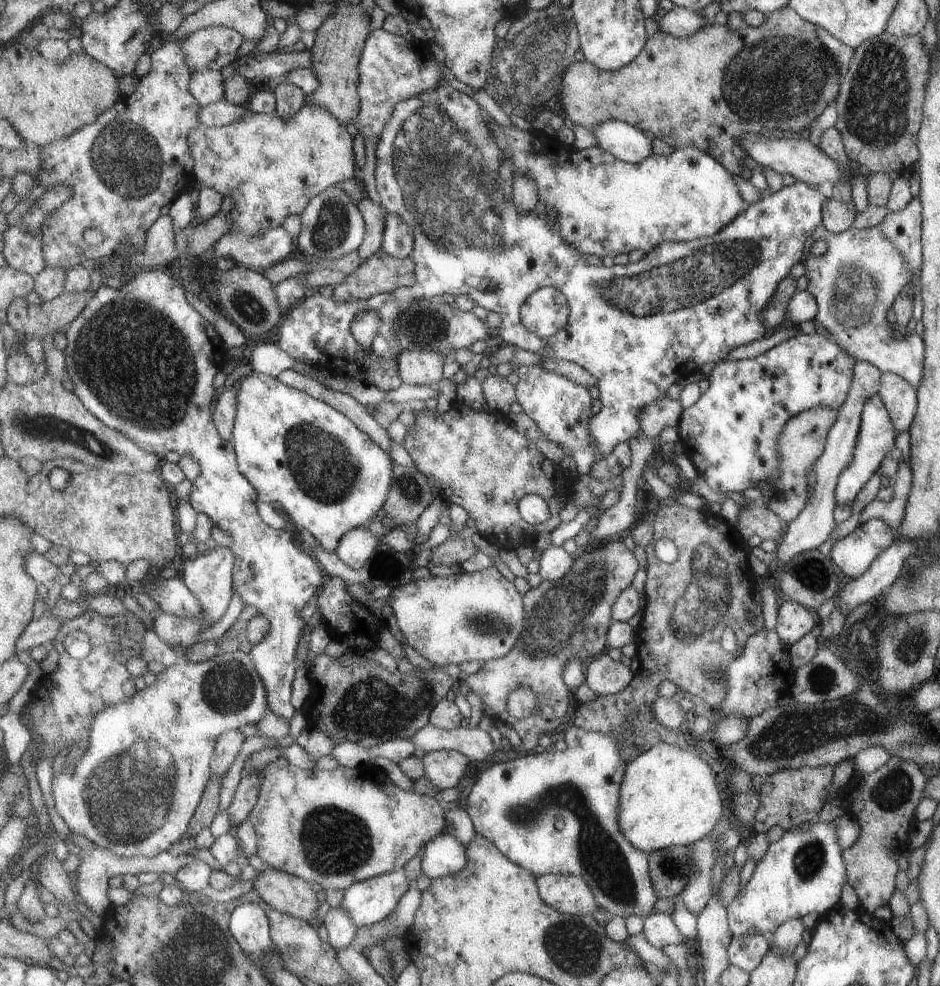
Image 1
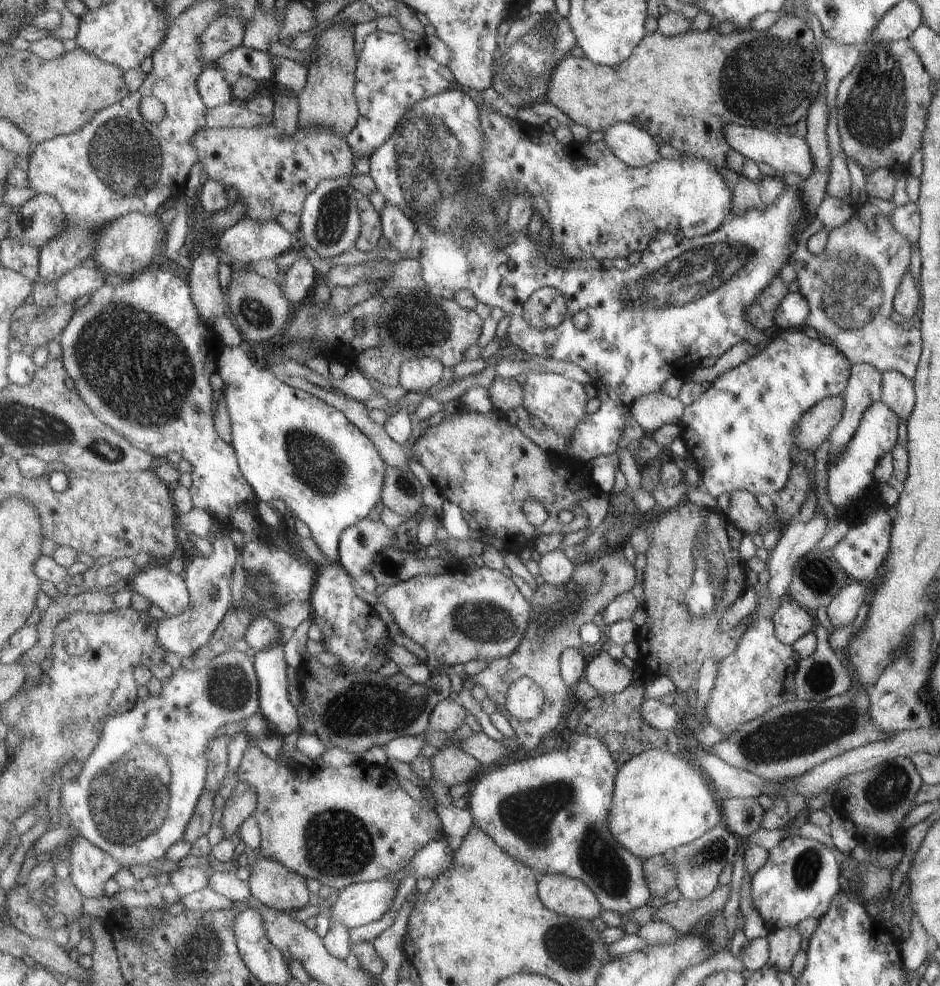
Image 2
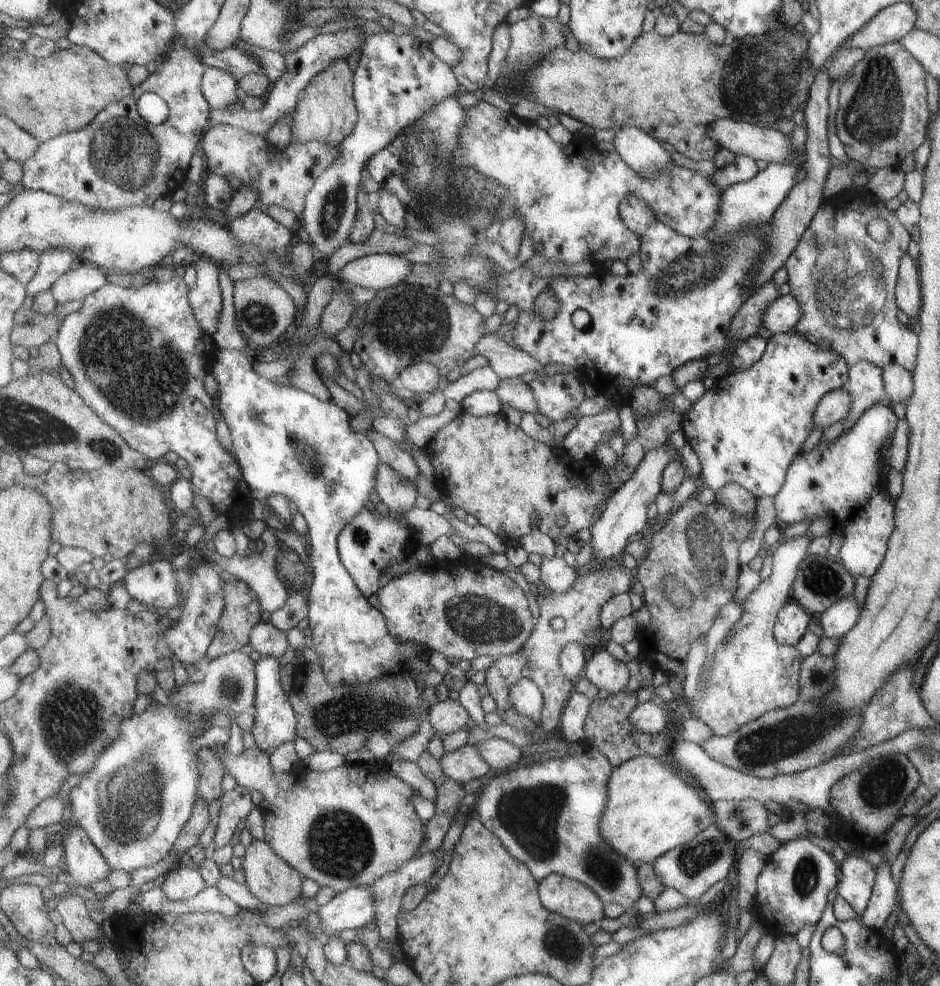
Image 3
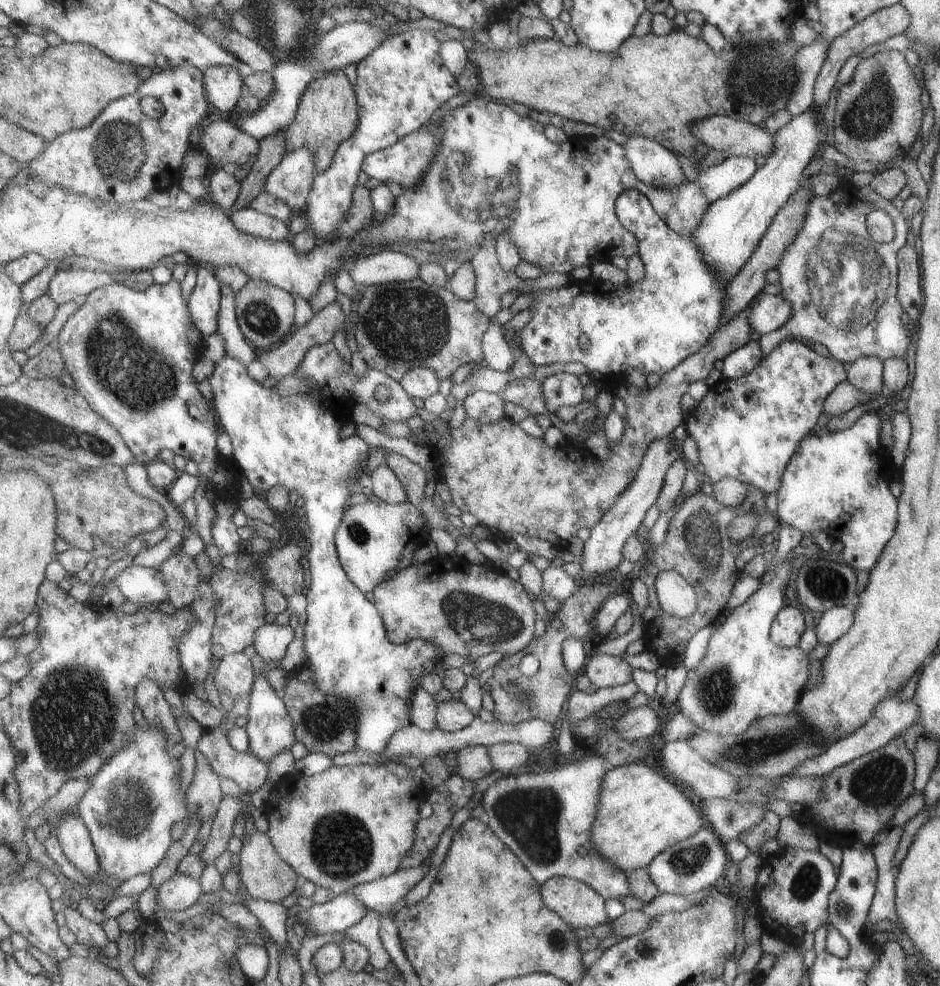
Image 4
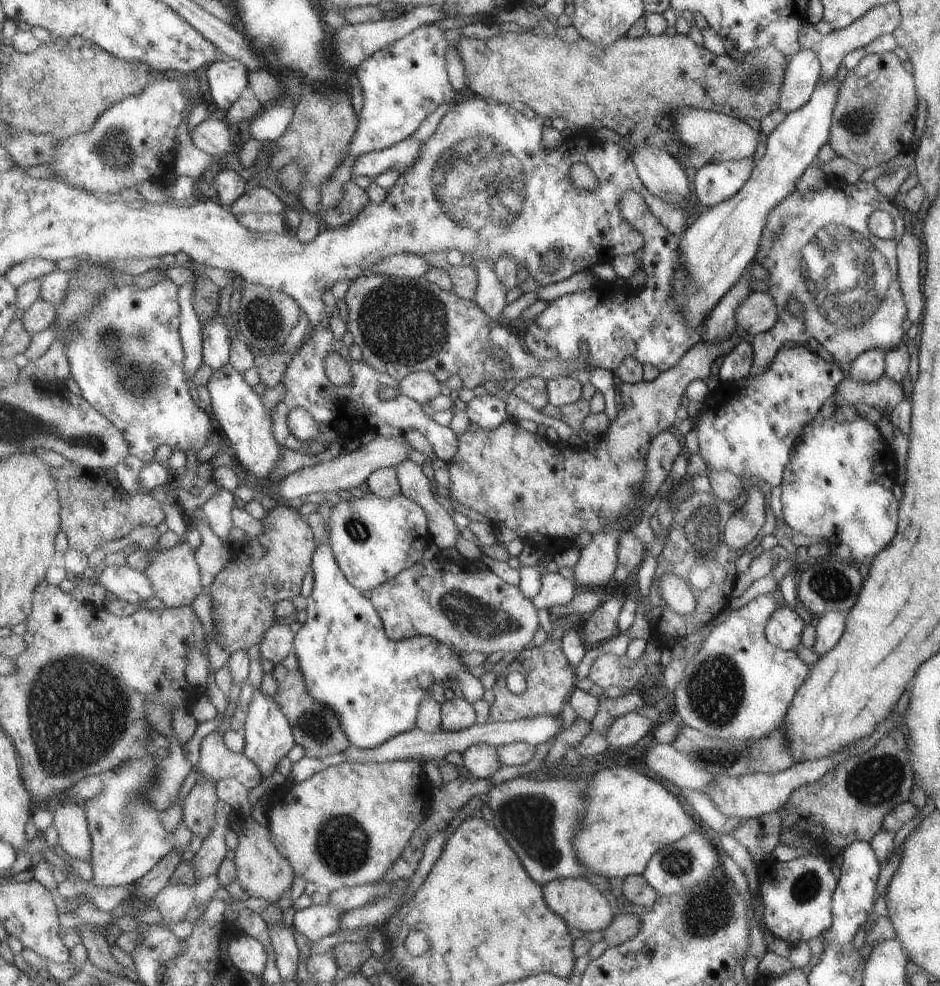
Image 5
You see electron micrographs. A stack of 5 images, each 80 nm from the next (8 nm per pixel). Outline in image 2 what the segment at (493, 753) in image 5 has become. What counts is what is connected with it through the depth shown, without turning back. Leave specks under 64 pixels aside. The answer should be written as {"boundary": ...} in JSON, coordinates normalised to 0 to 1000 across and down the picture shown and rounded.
{"boundary":[[[488,756],[471,758],[461,767],[463,789],[476,798],[500,793],[501,785],[512,779],[513,773],[495,763]]]}

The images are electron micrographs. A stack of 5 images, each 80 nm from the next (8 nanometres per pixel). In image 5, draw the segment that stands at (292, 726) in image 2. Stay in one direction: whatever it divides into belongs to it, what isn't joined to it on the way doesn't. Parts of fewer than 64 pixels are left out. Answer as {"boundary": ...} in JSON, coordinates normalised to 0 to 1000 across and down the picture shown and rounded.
{"boundary":[[[276,698],[269,701],[262,725],[261,734],[256,734],[263,749],[260,764],[273,775],[282,789],[295,783],[300,770],[305,768],[307,762],[316,755],[311,733],[307,732],[306,726],[303,726],[302,720],[299,720],[297,713],[291,708],[282,706]]]}

